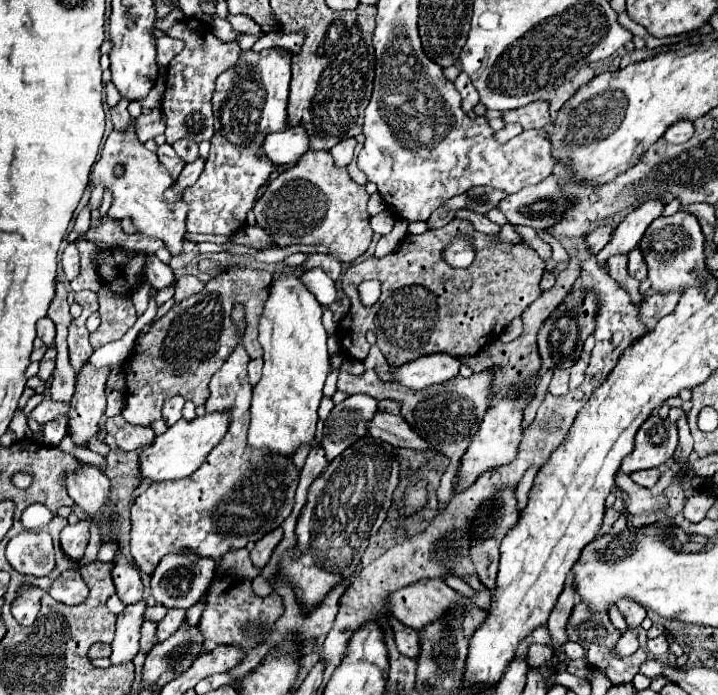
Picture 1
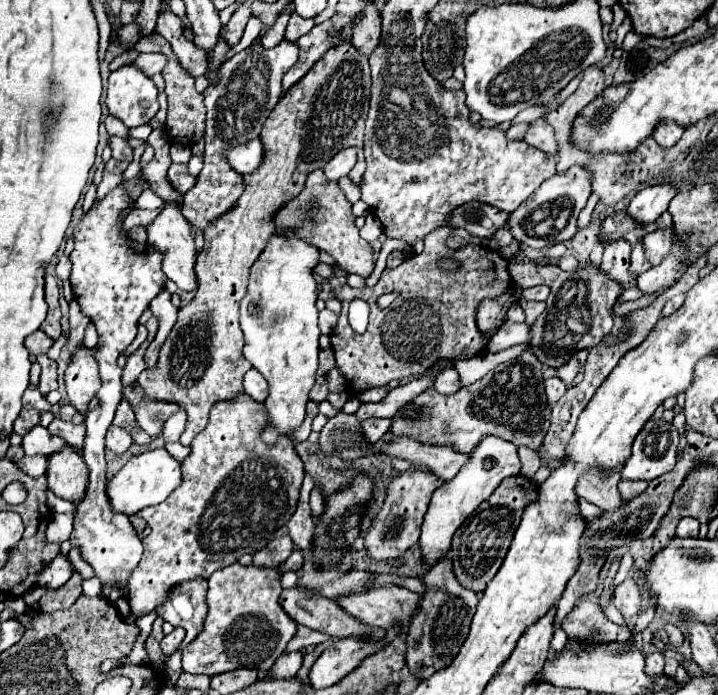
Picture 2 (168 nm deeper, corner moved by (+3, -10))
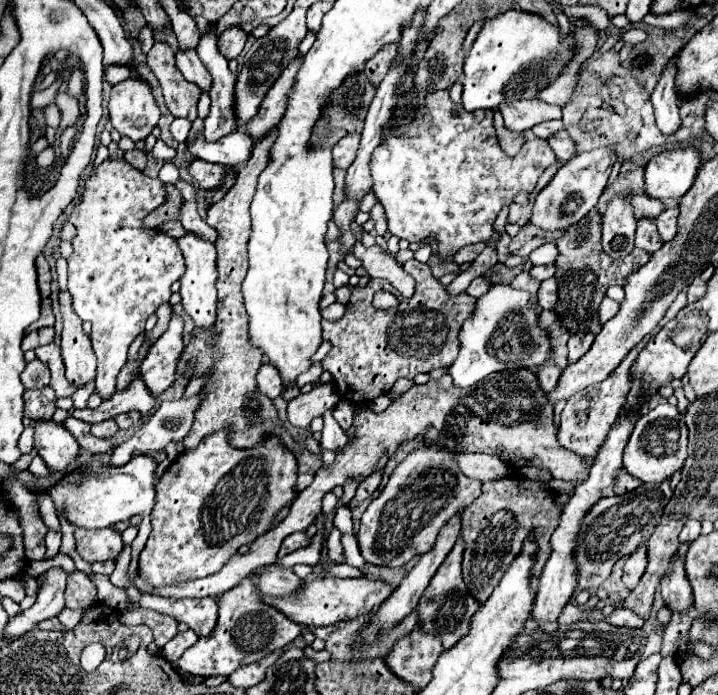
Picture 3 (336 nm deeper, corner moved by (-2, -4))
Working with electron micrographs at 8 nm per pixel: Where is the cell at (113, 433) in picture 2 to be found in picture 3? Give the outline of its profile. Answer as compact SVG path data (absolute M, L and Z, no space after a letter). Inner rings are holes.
M105 420L105 422L99 422L99 424L93 424L91 426L91 432L97 436L97 438L113 438L117 434L119 426L115 424L115 420Z

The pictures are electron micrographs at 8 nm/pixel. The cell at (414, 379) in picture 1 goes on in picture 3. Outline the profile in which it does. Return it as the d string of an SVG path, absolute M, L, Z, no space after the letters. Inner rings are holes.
M509 284L491 286L489 292L477 300L471 320L463 324L461 350L449 368L453 384L457 388L469 388L491 372L541 366L549 352L549 338L547 332L535 324L535 314L537 308L529 306L527 292L515 290Z

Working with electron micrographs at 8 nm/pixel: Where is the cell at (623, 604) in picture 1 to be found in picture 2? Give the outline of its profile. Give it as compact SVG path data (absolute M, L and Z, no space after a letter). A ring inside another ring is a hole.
M626 578L620 586L616 586L616 592L614 592L614 606L622 612L624 618L632 618L640 612L640 592L638 592L638 586L632 578Z

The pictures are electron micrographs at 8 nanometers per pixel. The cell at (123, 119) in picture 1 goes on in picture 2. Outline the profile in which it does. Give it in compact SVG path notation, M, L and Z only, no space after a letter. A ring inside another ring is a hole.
M110 138L110 146L112 146L112 158L116 160L132 160L132 148L128 146L128 142L124 138Z

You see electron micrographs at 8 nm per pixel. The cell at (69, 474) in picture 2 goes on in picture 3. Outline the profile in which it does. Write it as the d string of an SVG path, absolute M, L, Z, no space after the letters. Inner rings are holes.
M35 422L35 448L51 472L65 472L79 458L77 440L55 422Z

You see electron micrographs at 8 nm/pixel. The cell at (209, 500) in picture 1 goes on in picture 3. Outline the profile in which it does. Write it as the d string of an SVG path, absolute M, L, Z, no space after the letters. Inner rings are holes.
M221 428L211 436L205 436L197 448L185 450L165 470L157 486L157 502L151 512L151 534L139 556L139 576L153 588L167 584L179 584L179 580L197 580L215 574L237 554L239 546L251 544L255 538L271 530L275 516L283 506L295 500L297 484L297 460L291 450L279 442L277 436L267 436L259 446L235 448L229 442L231 428Z

